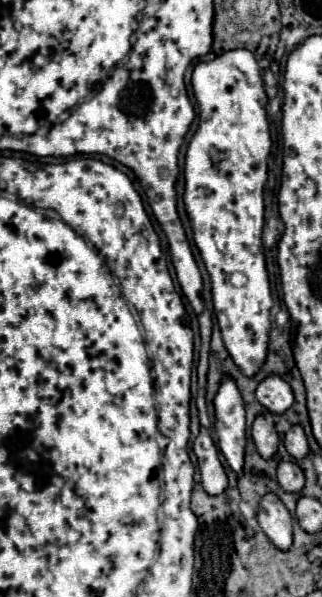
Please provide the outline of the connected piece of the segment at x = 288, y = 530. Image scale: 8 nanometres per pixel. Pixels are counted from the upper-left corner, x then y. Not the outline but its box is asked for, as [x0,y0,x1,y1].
[257,494,293,550]

